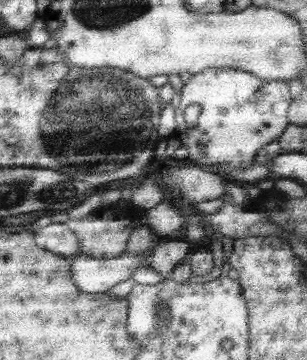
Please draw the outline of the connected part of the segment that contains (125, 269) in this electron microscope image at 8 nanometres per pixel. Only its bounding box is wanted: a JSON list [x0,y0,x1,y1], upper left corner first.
[71,255,143,293]

